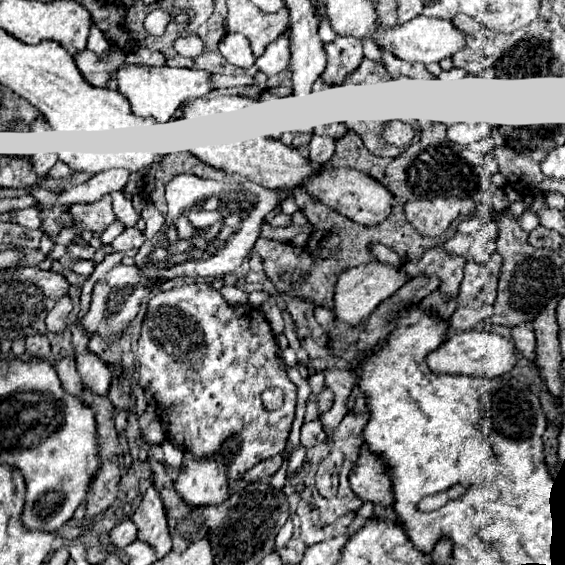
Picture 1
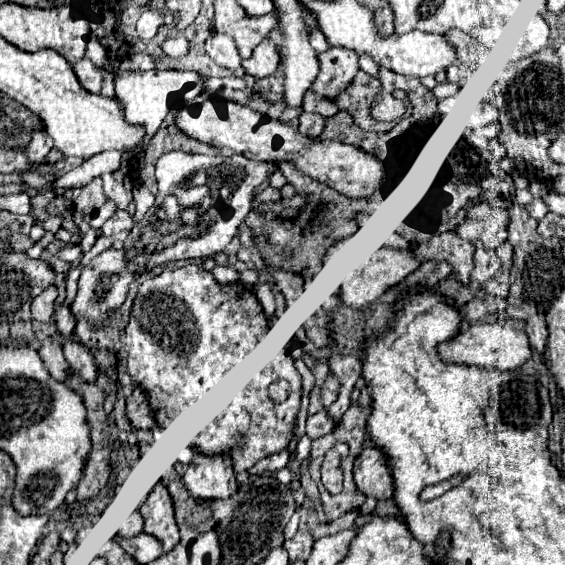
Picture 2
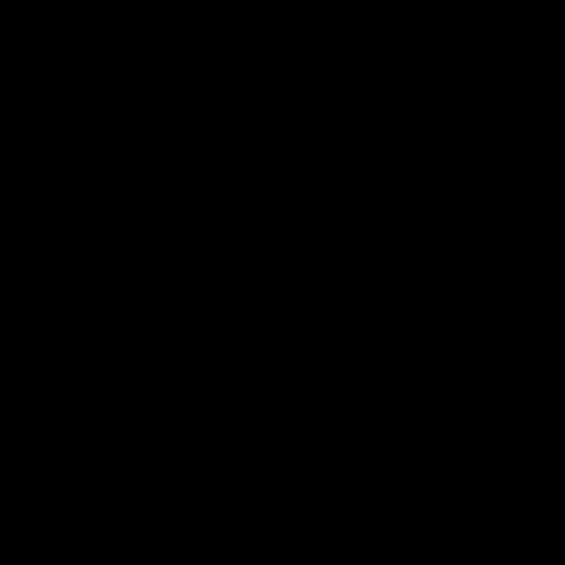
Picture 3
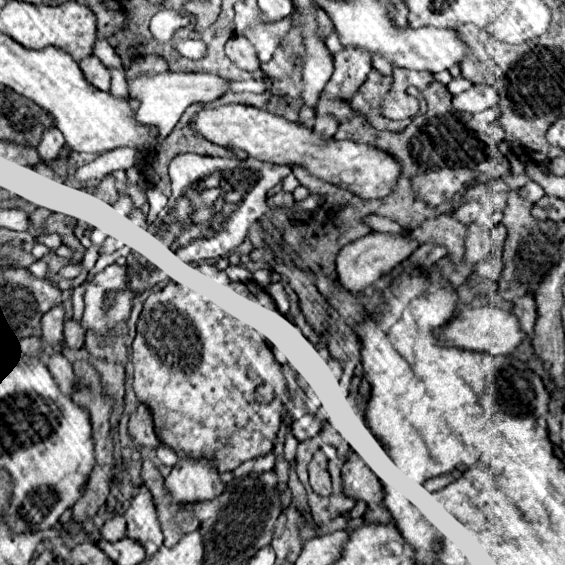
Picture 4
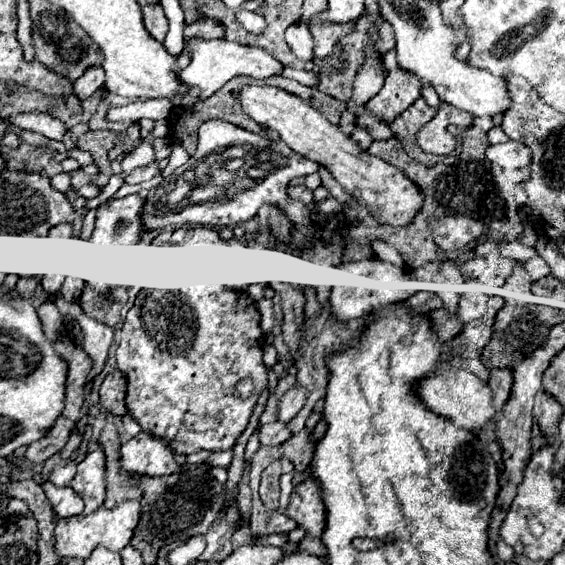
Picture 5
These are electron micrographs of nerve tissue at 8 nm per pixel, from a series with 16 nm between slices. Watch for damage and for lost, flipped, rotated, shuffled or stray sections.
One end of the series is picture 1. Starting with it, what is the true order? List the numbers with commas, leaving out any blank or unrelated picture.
1, 2, 4, 5

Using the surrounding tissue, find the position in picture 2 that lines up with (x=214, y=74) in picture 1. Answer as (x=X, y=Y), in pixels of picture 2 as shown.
(x=202, y=76)

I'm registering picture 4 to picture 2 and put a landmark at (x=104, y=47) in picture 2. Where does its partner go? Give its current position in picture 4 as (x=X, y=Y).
(x=113, y=44)

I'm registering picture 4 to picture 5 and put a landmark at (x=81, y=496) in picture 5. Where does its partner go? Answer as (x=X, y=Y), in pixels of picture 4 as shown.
(x=138, y=543)

